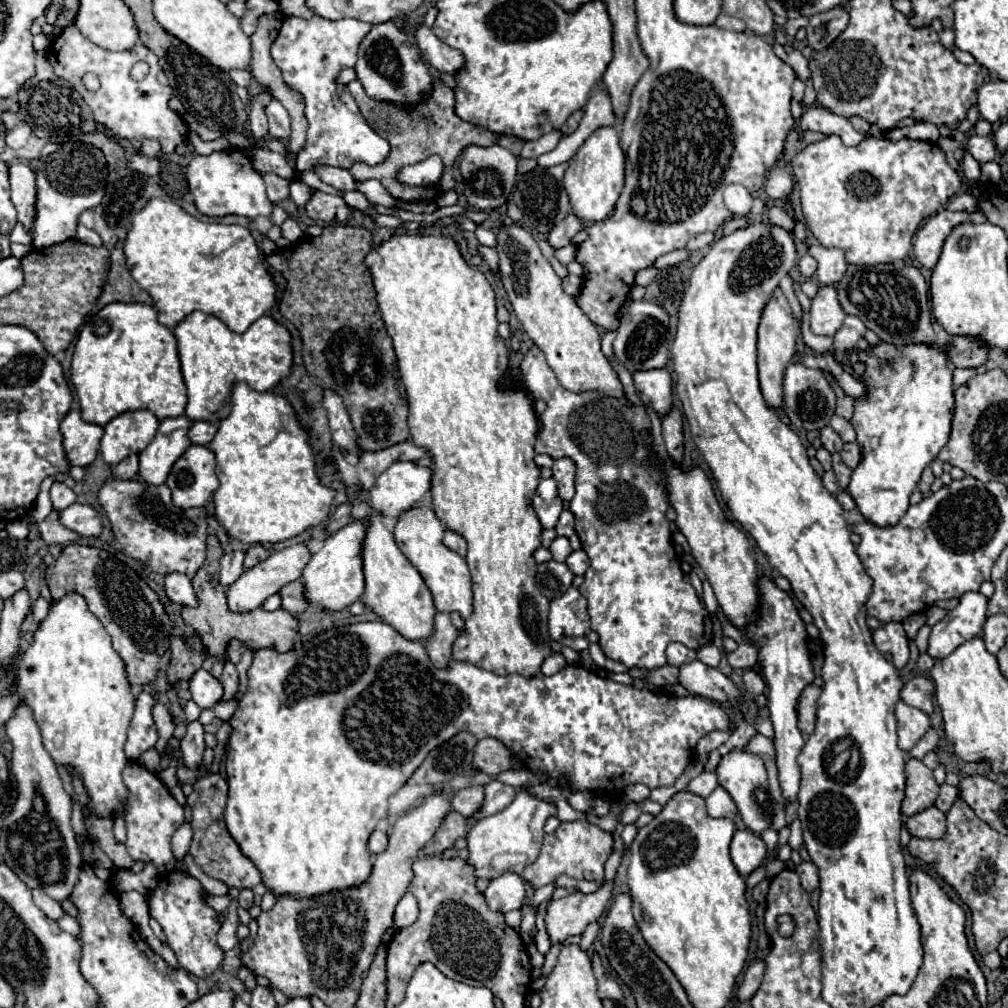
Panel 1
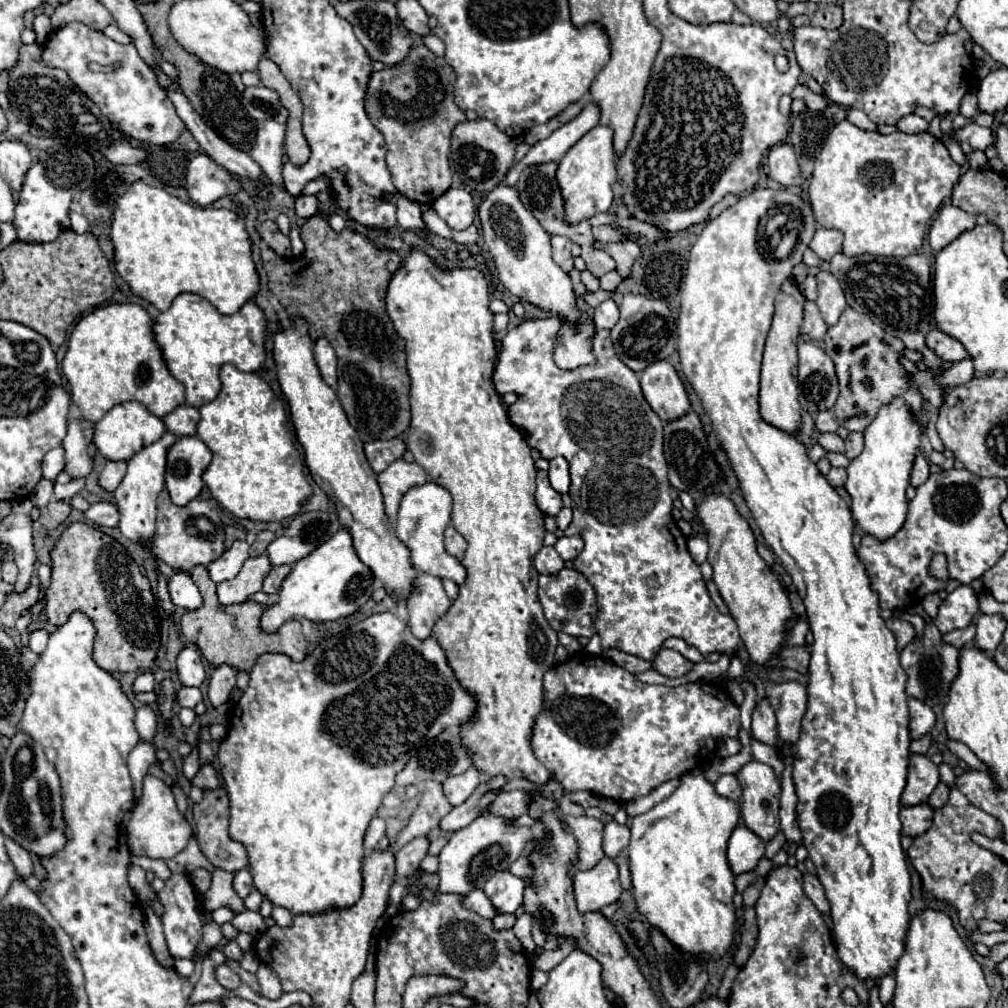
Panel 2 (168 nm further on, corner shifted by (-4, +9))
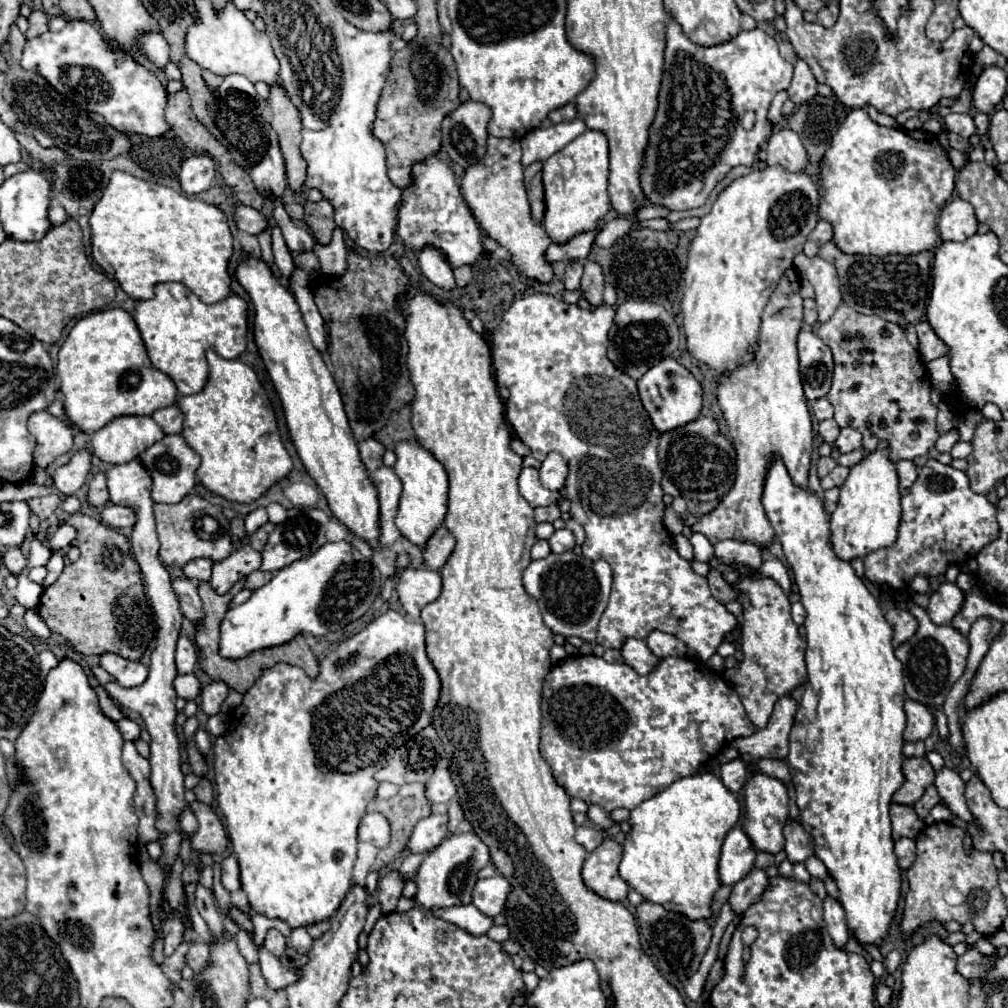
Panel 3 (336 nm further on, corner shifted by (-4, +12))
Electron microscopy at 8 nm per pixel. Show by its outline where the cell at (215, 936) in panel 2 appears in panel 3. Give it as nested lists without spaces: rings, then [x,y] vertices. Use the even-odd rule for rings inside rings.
[[[180,944],[176,948],[176,952],[172,956],[168,956],[162,964],[162,972],[172,980],[172,982],[180,982],[180,970],[186,966],[186,952],[188,952],[190,944]]]

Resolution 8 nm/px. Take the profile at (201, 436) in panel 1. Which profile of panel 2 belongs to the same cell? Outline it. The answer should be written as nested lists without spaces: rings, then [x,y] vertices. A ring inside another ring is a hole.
[[[180,405],[178,409],[174,409],[172,413],[168,413],[164,417],[168,431],[172,431],[178,437],[194,435],[198,421],[200,421],[200,411],[196,407],[190,407],[190,405]]]

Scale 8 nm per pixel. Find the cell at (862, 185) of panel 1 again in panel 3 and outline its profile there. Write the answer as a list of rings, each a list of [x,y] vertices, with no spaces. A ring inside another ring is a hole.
[[[864,108],[852,110],[832,138],[832,146],[822,158],[822,200],[818,216],[834,228],[832,242],[848,254],[916,254],[932,250],[938,244],[936,218],[948,198],[954,194],[956,170],[948,160],[938,138],[916,130],[886,128],[870,120]]]

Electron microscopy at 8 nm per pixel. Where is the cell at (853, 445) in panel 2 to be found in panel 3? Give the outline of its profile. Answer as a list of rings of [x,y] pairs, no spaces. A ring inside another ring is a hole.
[[[842,428],[840,430],[840,436],[834,440],[834,446],[846,454],[846,452],[852,452],[856,448],[862,448],[862,436],[858,430],[854,428]]]

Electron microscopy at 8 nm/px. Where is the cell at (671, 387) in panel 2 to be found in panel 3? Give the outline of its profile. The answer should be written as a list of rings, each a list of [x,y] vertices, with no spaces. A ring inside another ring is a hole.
[[[664,358],[658,364],[654,364],[640,380],[638,380],[638,392],[644,410],[648,412],[654,428],[664,434],[672,428],[680,428],[700,416],[702,410],[702,388],[698,380],[674,358]]]

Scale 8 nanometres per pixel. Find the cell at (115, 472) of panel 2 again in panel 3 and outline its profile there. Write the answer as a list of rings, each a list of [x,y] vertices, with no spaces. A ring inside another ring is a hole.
[[[96,474],[94,480],[90,482],[88,504],[98,506],[98,508],[104,508],[104,504],[108,504],[108,490],[106,490],[106,476],[104,474]]]

